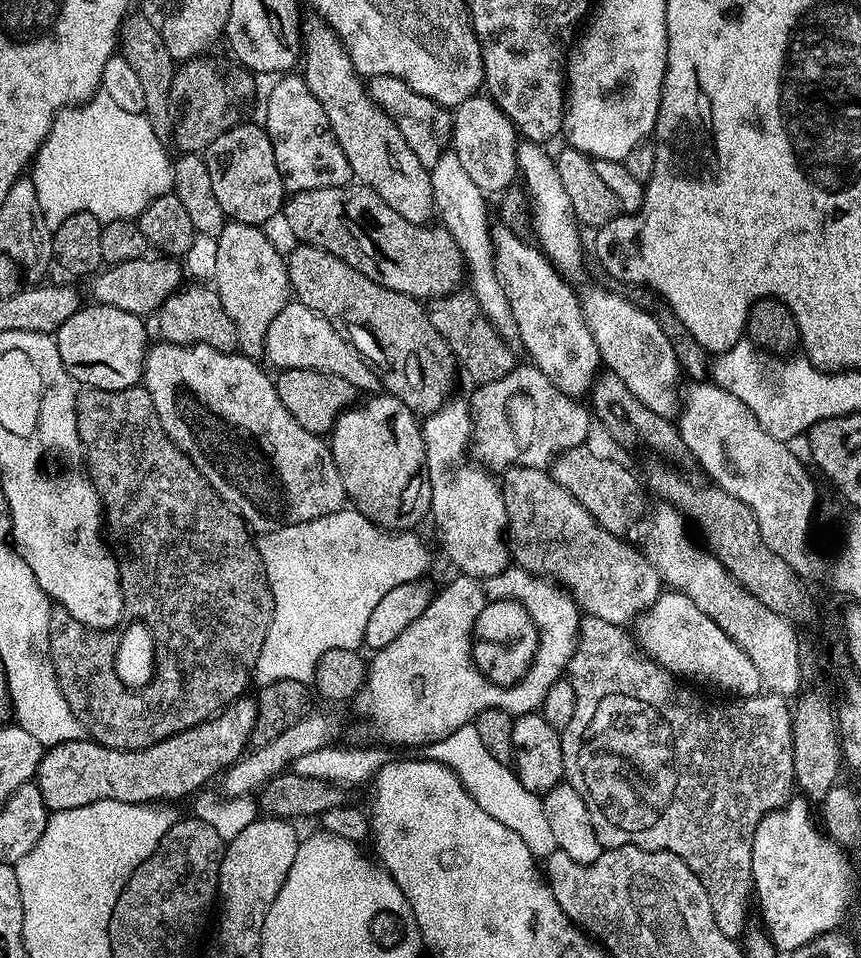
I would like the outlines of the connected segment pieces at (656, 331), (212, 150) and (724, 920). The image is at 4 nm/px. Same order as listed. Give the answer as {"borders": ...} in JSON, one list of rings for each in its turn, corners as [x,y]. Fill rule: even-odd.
{"borders":[[[[600,286],[581,289],[578,297],[583,316],[598,342],[603,365],[621,378],[644,406],[659,416],[671,417],[680,404],[680,394],[675,387],[682,378],[682,369],[655,315],[646,314],[622,295]]],[[[239,122],[233,125],[210,142],[203,157],[210,170],[214,194],[222,205],[225,217],[229,221],[264,226],[267,220],[275,216],[277,219],[281,215],[286,189],[278,170],[278,162],[274,162],[274,146],[267,131],[259,123],[256,124]]],[[[581,615],[580,617],[580,631],[576,638],[576,651],[573,652],[572,657],[568,660],[568,666],[566,669],[566,679],[568,679],[572,685],[574,686],[574,696],[580,696],[580,708],[574,708],[574,718],[570,718],[570,726],[566,726],[560,732],[560,741],[562,742],[562,754],[568,754],[570,758],[574,756],[574,740],[578,742],[578,738],[580,738],[580,734],[582,734],[582,730],[584,730],[584,726],[588,724],[588,720],[590,720],[590,716],[594,716],[594,722],[596,722],[596,726],[592,726],[592,734],[598,734],[598,738],[596,738],[596,746],[594,744],[590,744],[586,750],[584,750],[584,756],[582,756],[582,760],[584,760],[584,768],[588,768],[588,776],[600,776],[600,780],[588,780],[588,786],[590,786],[590,790],[592,790],[592,794],[596,796],[596,800],[600,802],[598,806],[598,810],[604,810],[604,808],[616,808],[616,804],[612,804],[612,800],[608,800],[608,804],[604,804],[604,796],[616,796],[616,792],[632,792],[632,788],[656,788],[656,792],[644,792],[644,796],[652,796],[652,800],[660,800],[660,804],[668,804],[668,800],[672,800],[672,804],[676,804],[676,812],[668,812],[666,814],[666,818],[670,818],[670,822],[672,820],[686,820],[686,822],[690,822],[690,824],[686,824],[686,826],[676,826],[676,828],[668,828],[668,820],[662,820],[662,826],[666,824],[666,828],[656,828],[649,827],[649,829],[645,829],[645,831],[639,832],[627,832],[626,830],[620,828],[620,826],[615,825],[611,821],[611,818],[607,818],[607,815],[601,815],[601,813],[597,811],[590,810],[588,811],[590,814],[590,821],[592,821],[594,830],[597,832],[597,840],[601,843],[601,846],[604,850],[609,848],[621,848],[622,846],[626,846],[627,844],[633,844],[634,846],[638,846],[639,848],[645,848],[646,850],[650,850],[651,852],[672,852],[678,858],[682,858],[686,862],[686,866],[690,866],[690,870],[694,870],[694,874],[698,878],[698,882],[702,882],[702,886],[706,890],[706,894],[710,898],[710,906],[714,910],[714,922],[718,922],[718,930],[722,930],[722,934],[724,936],[730,936],[733,938],[739,937],[739,932],[744,928],[744,915],[748,912],[748,900],[750,904],[750,897],[753,895],[754,889],[752,887],[752,847],[754,846],[754,834],[756,833],[756,828],[762,822],[762,818],[766,815],[767,812],[772,812],[776,808],[781,808],[782,805],[787,804],[790,797],[794,792],[794,785],[796,783],[796,775],[794,774],[794,750],[792,749],[792,713],[790,711],[790,704],[785,697],[777,696],[775,694],[761,694],[759,696],[745,696],[743,698],[733,699],[731,702],[733,704],[723,704],[722,701],[716,700],[703,700],[702,697],[699,696],[696,692],[691,692],[689,685],[687,683],[681,682],[677,677],[673,676],[671,672],[668,672],[663,668],[660,664],[656,663],[654,660],[650,660],[645,658],[635,639],[631,635],[628,636],[623,627],[621,625],[615,624],[614,622],[606,622],[602,618],[594,618],[593,616]],[[612,772],[624,772],[624,776],[616,776],[616,780],[612,780]],[[620,780],[632,780],[632,788],[620,788]]]]}

